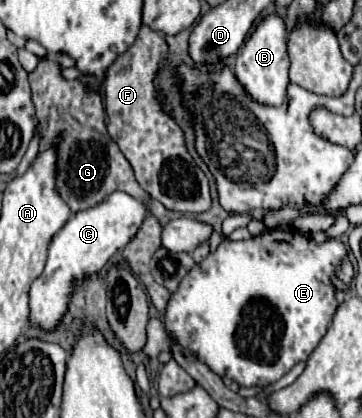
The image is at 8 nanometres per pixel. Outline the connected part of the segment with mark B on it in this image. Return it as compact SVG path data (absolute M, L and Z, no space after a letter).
M268 16L258 24L254 34L244 42L238 52L234 74L238 82L248 90L248 96L266 106L280 106L286 100L286 86L288 86L288 52L286 52L286 30L284 20L278 16Z

